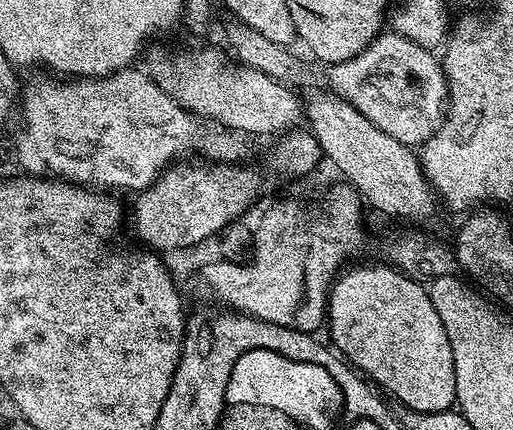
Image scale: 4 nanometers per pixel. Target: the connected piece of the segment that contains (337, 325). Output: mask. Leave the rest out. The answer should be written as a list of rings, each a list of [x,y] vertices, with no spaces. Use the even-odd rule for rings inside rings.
[[[388,264],[388,266],[359,266],[356,270],[346,270],[347,269],[344,269],[342,273],[336,277],[335,281],[331,283],[327,300],[325,322],[326,325],[331,325],[330,345],[334,347],[359,374],[370,379],[380,391],[388,390],[388,392],[396,398],[396,403],[398,403],[399,406],[407,406],[409,409],[416,410],[417,412],[441,412],[442,410],[452,409],[452,407],[456,405],[453,351],[450,347],[445,327],[441,322],[441,317],[438,316],[436,309],[433,308],[433,301],[431,301],[428,294],[428,287],[424,285],[420,279],[409,277],[409,275],[404,274],[402,270],[391,264]]]

